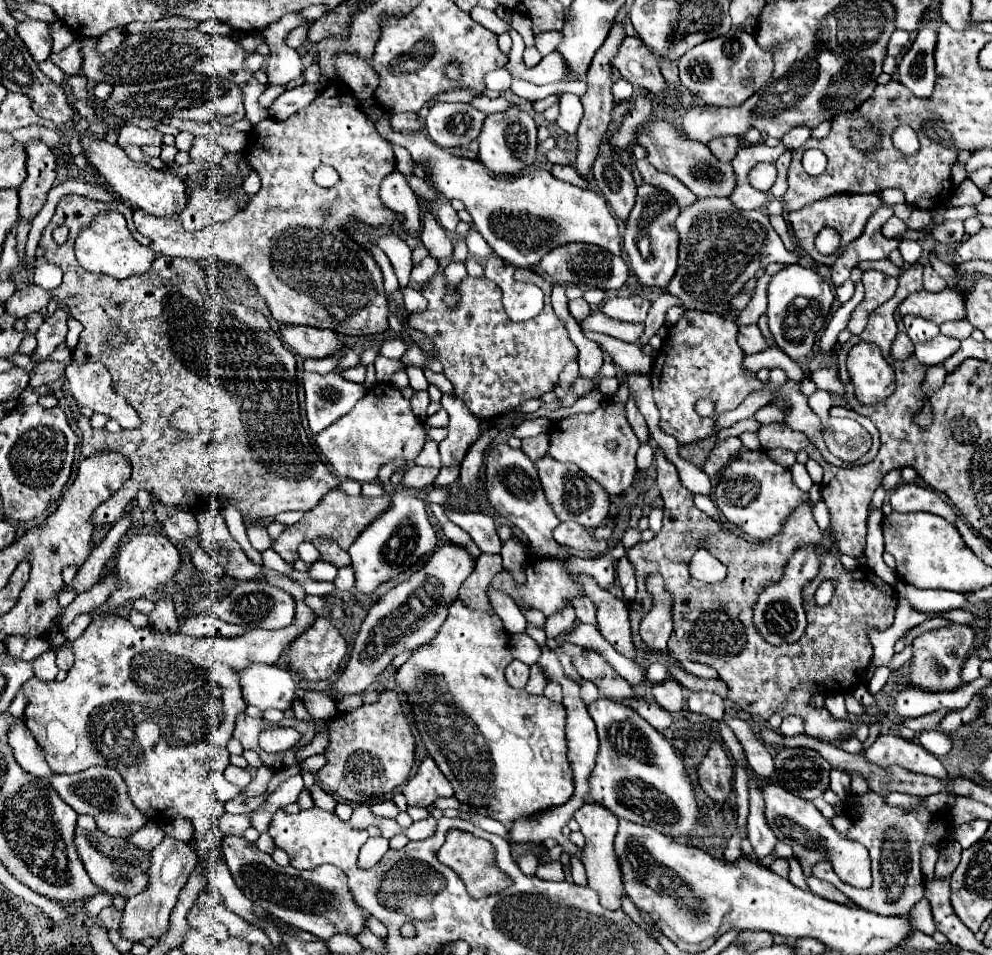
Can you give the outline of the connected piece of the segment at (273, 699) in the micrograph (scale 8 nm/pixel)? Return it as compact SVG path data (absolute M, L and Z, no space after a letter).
M247 665L241 673L241 693L247 705L255 705L261 711L273 709L289 709L297 683L293 681L289 671L283 671L277 665Z

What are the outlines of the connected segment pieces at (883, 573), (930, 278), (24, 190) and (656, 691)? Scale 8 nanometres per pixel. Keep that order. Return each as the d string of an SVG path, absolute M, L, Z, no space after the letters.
M869 507L869 519L867 519L867 545L865 545L865 557L867 565L889 585L895 585L897 575L891 571L883 561L883 533L881 533L881 521L883 511Z
M931 265L925 267L923 283L925 283L925 289L931 291L931 293L939 293L939 291L945 289L945 281L943 281L943 277L941 277L941 275L931 267Z
M33 139L25 143L27 153L27 179L19 187L21 221L31 221L45 205L47 191L57 177L57 157L43 141Z
M669 679L669 685L655 685L653 687L653 697L655 701L667 709L667 711L681 711L683 709L683 695L681 695L681 685L673 679Z

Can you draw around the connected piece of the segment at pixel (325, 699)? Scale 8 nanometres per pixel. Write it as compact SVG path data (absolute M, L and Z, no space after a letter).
M307 689L303 693L303 705L313 719L329 719L329 717L337 715L337 707L335 707L333 699L321 691Z

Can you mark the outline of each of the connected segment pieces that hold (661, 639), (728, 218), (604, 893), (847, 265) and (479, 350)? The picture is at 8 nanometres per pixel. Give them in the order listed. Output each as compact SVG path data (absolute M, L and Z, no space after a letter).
M655 573L647 581L647 589L653 595L653 609L641 621L641 639L649 649L667 655L667 641L673 631L671 597L663 589L663 579Z
M699 199L681 209L675 229L679 233L679 267L667 285L667 293L677 297L685 311L695 309L729 315L731 301L761 267L775 261L787 261L787 265L797 261L797 257L785 249L763 211L741 211L729 199Z
M585 803L575 813L573 819L579 823L581 833L585 835L585 841L587 841L587 845L583 849L583 865L585 865L585 871L587 871L589 887L599 893L603 907L607 907L607 909L619 909L621 907L619 897L623 893L623 883L621 883L621 869L619 869L617 857L613 853L613 837L617 833L619 817L615 817L613 813L609 813L609 809L605 809L603 805Z
M881 205L873 217L869 219L865 233L847 245L845 253L835 261L833 265L833 285L841 287L847 279L851 269L859 263L859 261L867 261L867 259L885 259L893 249L899 247L897 239L887 239L881 233L883 223L893 215L893 209L889 205Z
M441 271L421 289L429 303L427 309L409 313L407 317L409 327L431 339L435 347L433 357L443 363L443 373L453 383L457 397L481 421L495 419L533 397L553 391L563 367L577 357L577 347L551 309L553 285L535 273L531 273L531 283L543 289L545 307L537 317L523 323L507 317L501 303L501 289L487 277L467 275L455 289L457 305L449 307L443 301L449 295L449 287Z

